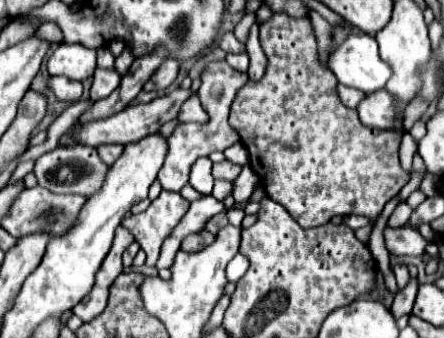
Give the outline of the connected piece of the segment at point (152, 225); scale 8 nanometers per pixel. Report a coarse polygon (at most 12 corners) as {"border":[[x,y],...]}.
{"border":[[161,191],[147,211],[123,219],[157,263],[163,239],[181,221],[189,201]]}

